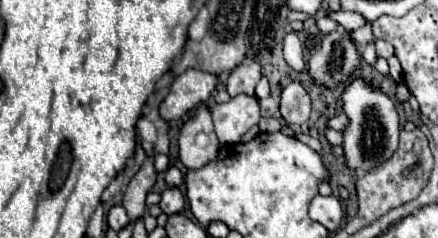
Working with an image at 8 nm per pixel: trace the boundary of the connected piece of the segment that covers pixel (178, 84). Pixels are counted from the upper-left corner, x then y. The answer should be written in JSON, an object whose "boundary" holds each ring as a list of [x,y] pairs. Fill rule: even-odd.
{"boundary":[[[188,68],[170,86],[168,96],[160,104],[160,116],[164,120],[182,118],[188,110],[206,102],[214,92],[218,82],[216,74],[206,74],[202,70]]]}

